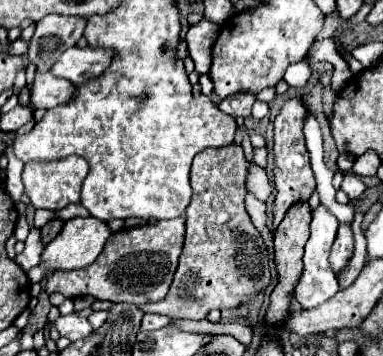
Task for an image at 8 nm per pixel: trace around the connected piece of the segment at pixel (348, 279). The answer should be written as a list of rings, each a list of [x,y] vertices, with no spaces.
[[[355,213],[353,219],[354,252],[342,275],[338,277],[340,290],[349,287],[356,280],[365,264],[367,245],[361,230],[361,221],[363,221],[363,215]]]

